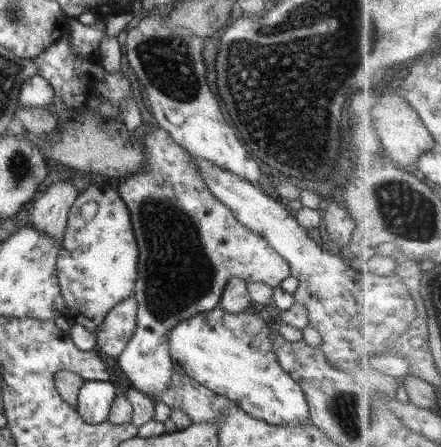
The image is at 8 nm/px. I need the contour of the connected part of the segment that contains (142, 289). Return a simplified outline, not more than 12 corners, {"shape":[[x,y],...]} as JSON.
{"shape":[[145,122],[121,180],[139,260],[117,360],[157,401],[169,330],[290,266]]}

